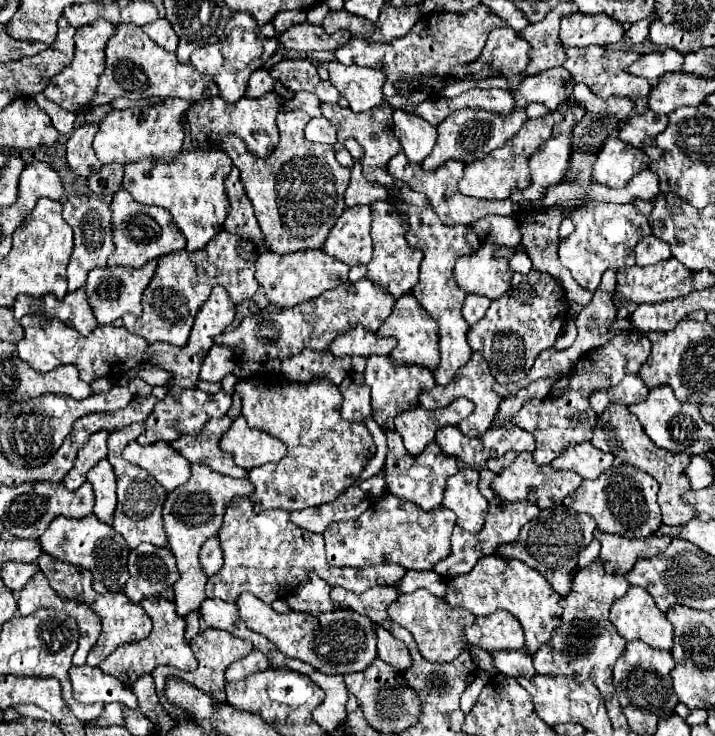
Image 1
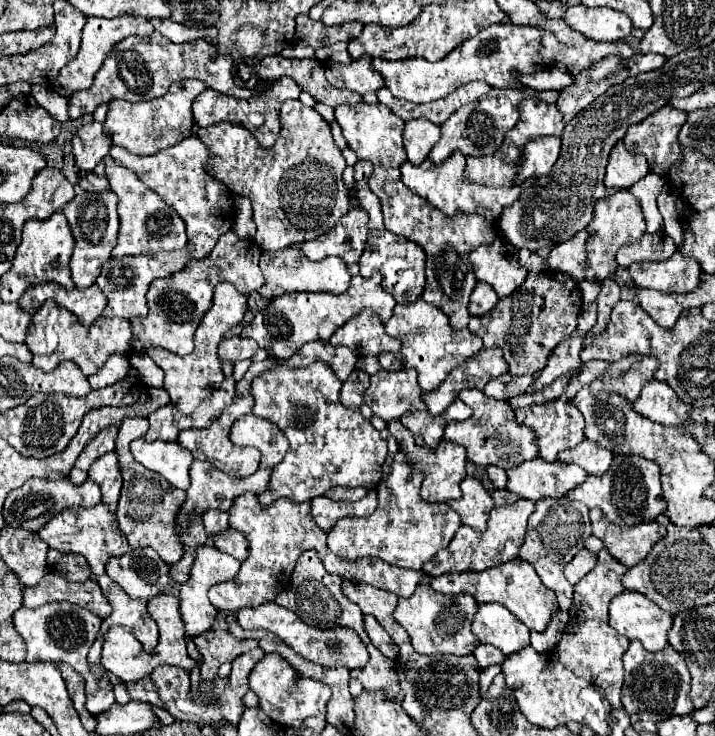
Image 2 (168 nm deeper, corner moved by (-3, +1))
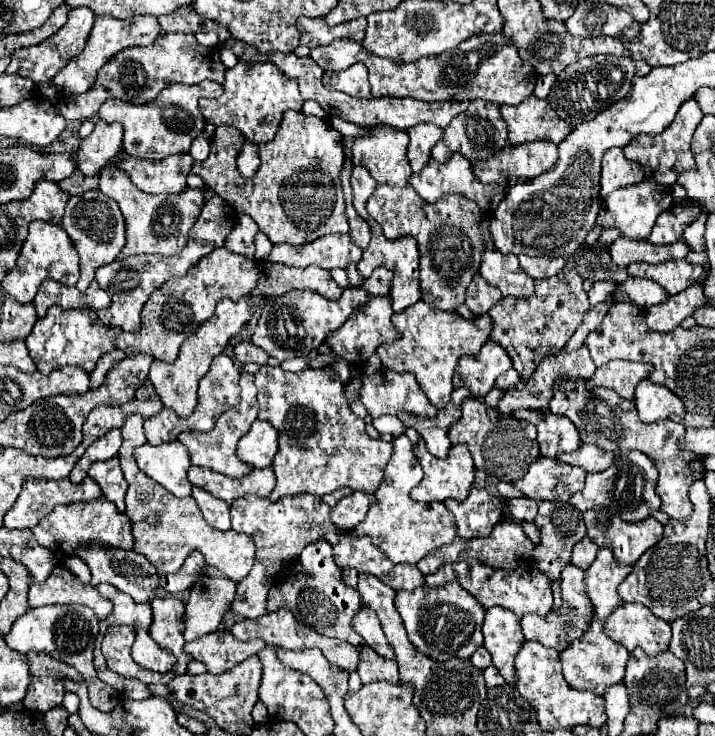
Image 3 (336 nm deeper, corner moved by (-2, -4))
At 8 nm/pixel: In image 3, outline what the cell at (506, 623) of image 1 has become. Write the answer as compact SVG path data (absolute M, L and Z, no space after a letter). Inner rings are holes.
M490 607L484 617L484 647L492 655L494 665L506 683L514 683L514 657L524 643L524 635L520 629L518 617L514 617L508 609Z

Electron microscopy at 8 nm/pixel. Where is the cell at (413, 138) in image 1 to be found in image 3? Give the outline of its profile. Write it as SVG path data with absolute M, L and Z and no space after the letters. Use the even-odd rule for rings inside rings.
M426 123L408 129L408 135L410 135L408 159L410 159L410 167L412 167L414 173L422 171L422 167L428 163L430 151L442 139L442 133L444 131L440 127L426 125Z

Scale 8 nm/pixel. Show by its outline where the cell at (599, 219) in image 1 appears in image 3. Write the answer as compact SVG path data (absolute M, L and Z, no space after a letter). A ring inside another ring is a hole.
M642 181L642 183L636 183L636 185L630 185L630 187L624 187L624 189L618 189L614 193L610 193L604 201L602 201L602 207L600 207L600 213L598 213L598 219L596 219L596 225L600 225L602 229L618 229L622 233L622 237L626 239L634 239L634 241L640 241L640 239L646 239L658 219L658 215L666 209L670 209L672 205L672 191L668 187L662 187L660 183L654 183L654 181Z

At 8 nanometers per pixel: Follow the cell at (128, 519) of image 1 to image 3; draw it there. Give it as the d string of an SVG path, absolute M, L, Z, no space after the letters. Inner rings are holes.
M130 413L126 417L122 431L122 447L120 447L120 467L124 471L124 477L128 481L126 491L126 515L132 523L132 535L134 535L134 551L146 555L158 569L158 573L176 573L190 551L200 551L206 557L206 563L212 567L222 569L226 577L232 581L244 579L244 575L254 565L254 541L248 535L242 535L234 529L220 531L202 519L200 509L196 507L196 501L192 497L178 499L170 491L166 491L160 483L150 479L146 473L142 473L134 461L134 449L138 445L146 443L146 435L142 429L144 417Z

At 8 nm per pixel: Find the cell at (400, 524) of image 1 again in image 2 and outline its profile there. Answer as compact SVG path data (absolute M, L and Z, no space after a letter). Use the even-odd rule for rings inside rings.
M397 450L391 462L389 476L379 482L379 504L367 518L339 518L327 532L327 546L333 554L343 558L377 556L389 564L421 570L439 550L447 548L457 528L461 526L459 514L449 504L431 504L421 500L419 488L423 472L411 466L403 450Z

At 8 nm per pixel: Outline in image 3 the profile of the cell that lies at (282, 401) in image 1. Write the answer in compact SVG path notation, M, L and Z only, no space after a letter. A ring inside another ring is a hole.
M262 365L260 371L256 373L256 387L258 387L258 403L260 403L258 419L270 421L274 429L278 429L280 433L280 449L272 463L278 483L270 493L270 501L278 501L286 495L300 495L300 493L322 497L340 487L352 487L354 491L364 491L364 493L378 491L378 485L384 475L384 467L392 457L392 443L368 437L364 419L356 417L352 409L346 405L342 393L342 381L330 367L288 373L280 367Z

